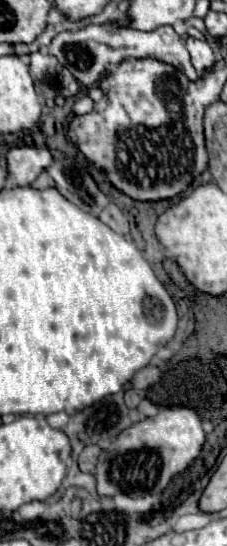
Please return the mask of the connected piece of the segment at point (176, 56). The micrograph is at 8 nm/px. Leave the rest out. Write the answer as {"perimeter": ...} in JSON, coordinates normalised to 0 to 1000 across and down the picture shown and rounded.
{"perimeter":[[[533,33],[507,44],[463,44],[463,48],[454,44],[445,48],[392,44],[357,55],[330,55],[330,59],[269,59],[225,73],[207,95],[225,103],[242,103],[366,158],[419,154],[463,136],[471,117],[524,117],[542,106],[639,106],[639,103],[762,117],[771,125],[815,132],[815,139],[833,147],[877,143],[850,117],[841,117],[833,95],[806,81],[797,66],[753,48],[692,51],[683,59],[595,59],[586,51],[559,48],[551,33]]]}

